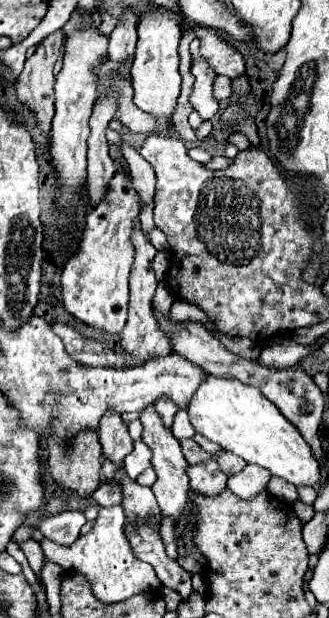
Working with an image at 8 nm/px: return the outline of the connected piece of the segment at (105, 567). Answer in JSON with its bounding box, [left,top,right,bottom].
[39,506,161,602]

